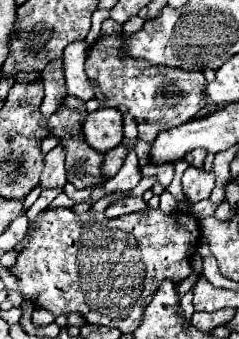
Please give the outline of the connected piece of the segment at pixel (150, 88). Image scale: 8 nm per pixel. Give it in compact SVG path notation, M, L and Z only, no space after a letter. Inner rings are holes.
M124 35L100 37L88 51L86 75L98 83L104 95L106 107L128 109L138 123L138 137L152 143L160 131L168 131L186 121L192 121L200 111L206 109L206 79L200 71L178 71L172 67L154 67L142 63L142 59L130 59L122 55ZM156 79L162 79L156 85ZM156 87L162 95L156 95Z

